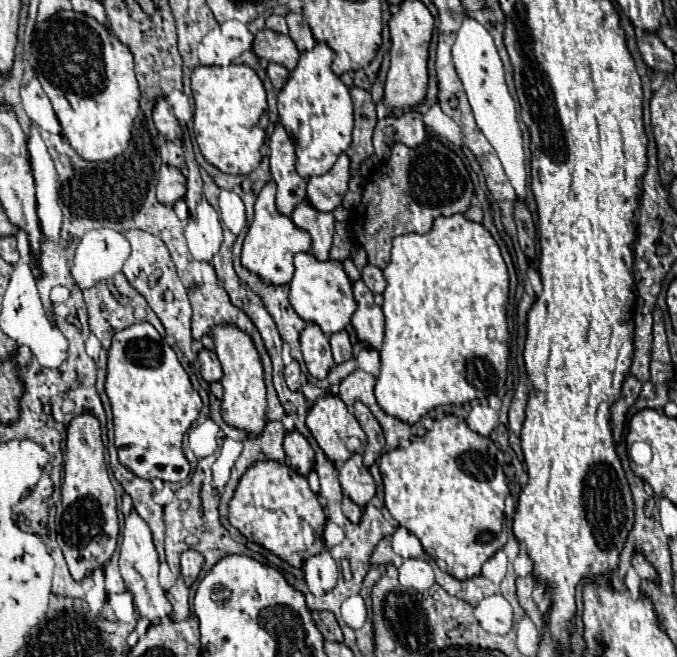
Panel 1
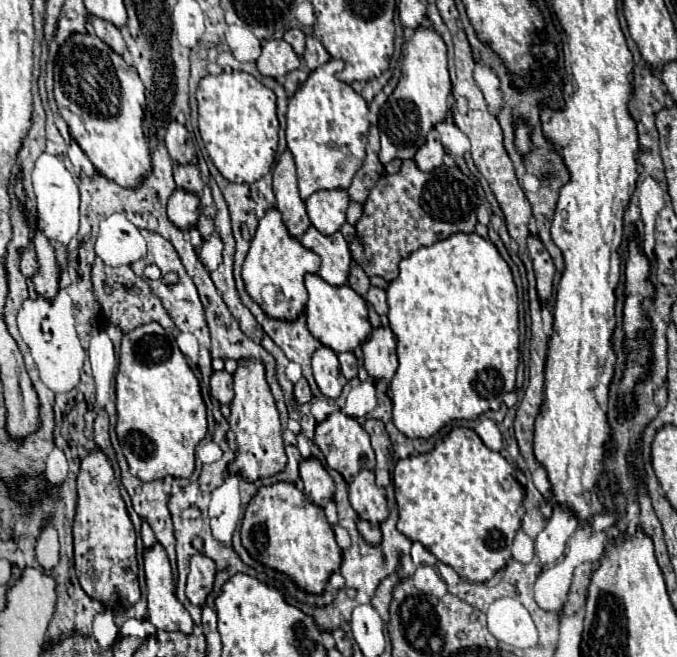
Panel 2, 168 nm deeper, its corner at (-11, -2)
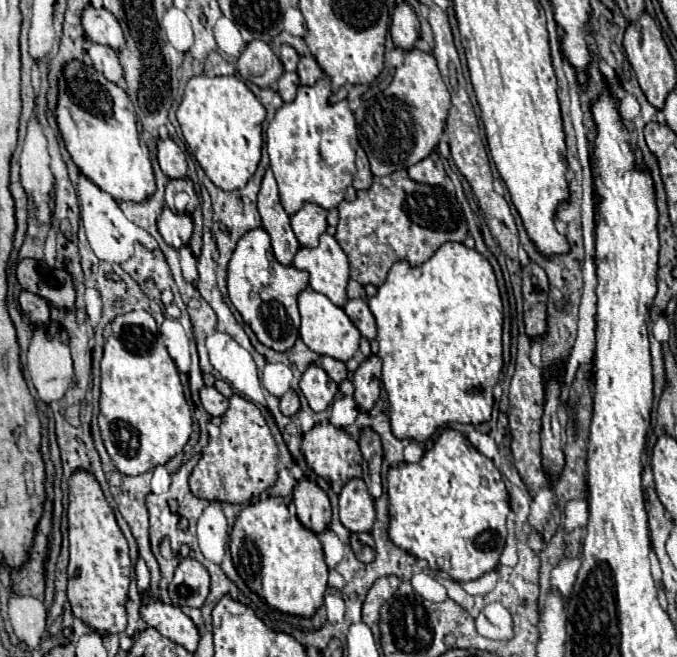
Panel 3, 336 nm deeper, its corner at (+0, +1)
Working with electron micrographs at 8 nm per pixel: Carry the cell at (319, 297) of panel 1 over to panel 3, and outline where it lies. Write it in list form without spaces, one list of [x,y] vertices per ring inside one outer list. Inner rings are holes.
[[[306,287],[298,295],[298,307],[300,307],[300,315],[302,315],[300,337],[312,351],[316,351],[320,355],[330,355],[340,361],[348,361],[358,351],[358,345],[362,339],[360,331],[356,331],[356,325],[352,323],[352,319],[348,319],[344,309],[334,305],[326,295],[320,295],[318,291],[312,291],[310,287]]]

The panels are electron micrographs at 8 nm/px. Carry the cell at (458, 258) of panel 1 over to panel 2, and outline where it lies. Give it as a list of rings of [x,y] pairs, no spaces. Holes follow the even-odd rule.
[[[453,234],[447,240],[435,242],[431,248],[419,248],[409,258],[399,262],[399,276],[389,284],[387,288],[387,304],[389,304],[389,326],[397,338],[397,358],[399,368],[395,372],[395,378],[391,380],[393,390],[393,422],[399,432],[403,432],[407,438],[431,438],[437,434],[443,426],[447,426],[453,420],[475,420],[485,410],[497,410],[503,404],[503,394],[511,392],[515,386],[515,370],[519,362],[519,320],[517,320],[517,288],[511,276],[511,270],[507,262],[499,256],[497,248],[477,236],[477,234]]]

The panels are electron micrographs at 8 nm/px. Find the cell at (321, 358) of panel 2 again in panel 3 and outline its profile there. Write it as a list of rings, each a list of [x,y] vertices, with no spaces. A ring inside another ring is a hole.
[[[310,363],[310,367],[302,375],[300,389],[306,395],[306,399],[314,411],[324,411],[332,403],[332,399],[338,391],[338,385],[332,383],[332,379],[328,379],[328,375],[324,375],[324,369],[320,365]]]

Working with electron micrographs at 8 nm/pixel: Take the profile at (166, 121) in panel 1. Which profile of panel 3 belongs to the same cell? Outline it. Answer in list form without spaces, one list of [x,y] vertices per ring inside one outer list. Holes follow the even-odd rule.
[[[168,137],[168,139],[158,139],[158,163],[164,175],[172,179],[186,177],[186,157],[184,151]]]

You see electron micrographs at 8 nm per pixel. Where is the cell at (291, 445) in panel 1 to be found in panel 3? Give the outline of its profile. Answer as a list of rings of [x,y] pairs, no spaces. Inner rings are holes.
[[[302,477],[296,487],[292,501],[296,505],[298,519],[312,531],[320,533],[330,523],[330,501],[322,487],[318,487],[316,481]]]

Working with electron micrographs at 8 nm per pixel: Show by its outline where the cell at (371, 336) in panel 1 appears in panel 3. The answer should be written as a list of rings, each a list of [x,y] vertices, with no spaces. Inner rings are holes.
[[[368,355],[354,371],[354,399],[362,411],[370,411],[380,397],[382,363],[378,355]]]

